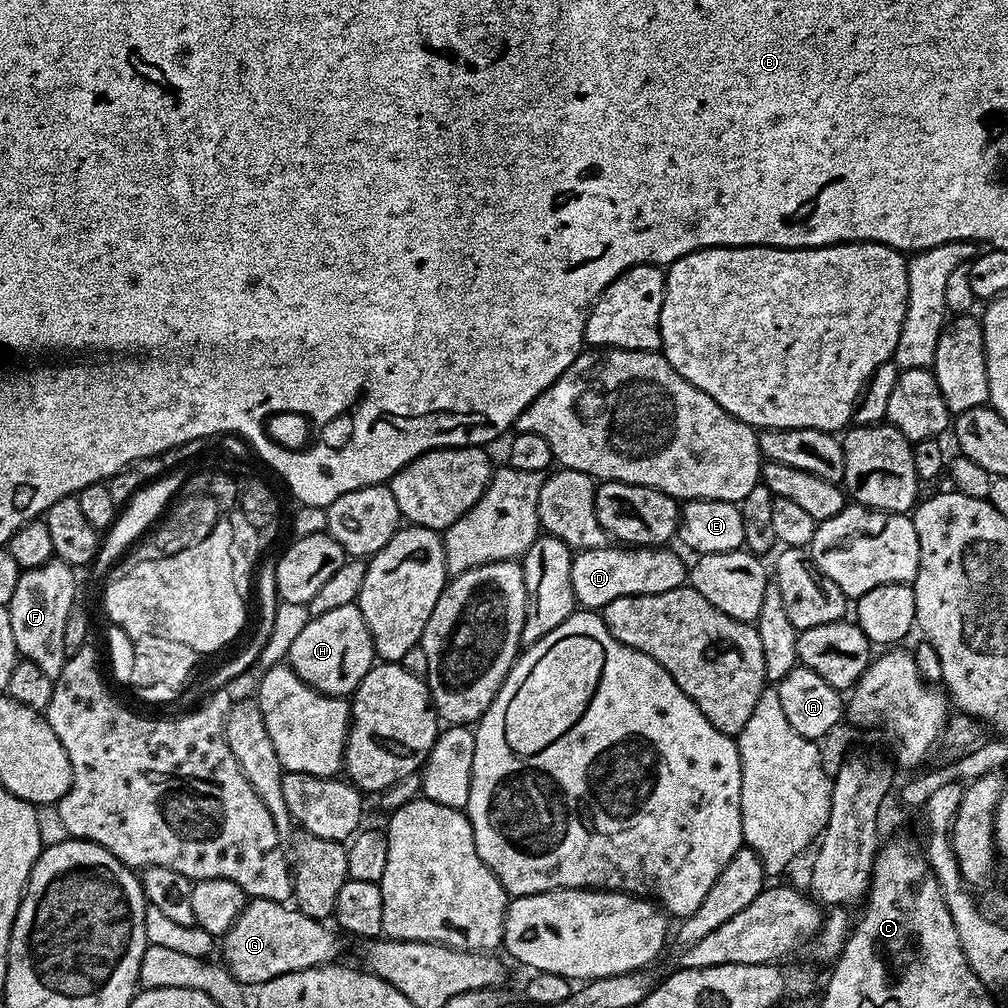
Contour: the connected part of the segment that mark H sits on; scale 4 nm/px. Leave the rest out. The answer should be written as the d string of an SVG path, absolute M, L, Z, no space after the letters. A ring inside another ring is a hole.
M354 603L308 619L298 638L294 638L290 645L286 663L298 678L302 678L302 682L314 690L327 696L348 698L356 691L362 678L366 678L376 659L366 618L362 618L362 610Z

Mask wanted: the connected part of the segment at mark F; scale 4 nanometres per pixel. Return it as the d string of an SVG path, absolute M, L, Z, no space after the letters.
M55 558L46 561L40 568L25 568L18 578L14 598L10 598L6 606L10 626L14 629L17 653L23 659L34 662L42 674L53 678L60 673L66 659L64 631L66 618L77 603L76 576L77 573L69 564Z

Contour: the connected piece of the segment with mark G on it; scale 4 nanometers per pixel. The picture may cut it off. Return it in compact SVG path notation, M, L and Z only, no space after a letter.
M249 899L238 914L238 918L230 926L230 930L224 933L222 963L239 984L259 986L287 972L315 968L317 964L331 964L341 959L340 940L327 928L329 926L327 923L302 914L300 909L295 906L289 907L290 909L288 907L287 903L279 900Z

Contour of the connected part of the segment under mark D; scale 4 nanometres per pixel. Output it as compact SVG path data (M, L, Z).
M605 546L577 551L572 557L570 582L577 605L584 610L602 610L614 598L662 594L681 587L686 580L686 560L668 546L637 548L635 546Z

